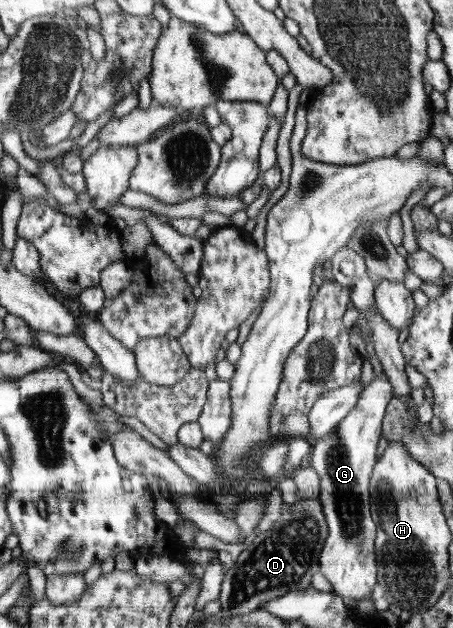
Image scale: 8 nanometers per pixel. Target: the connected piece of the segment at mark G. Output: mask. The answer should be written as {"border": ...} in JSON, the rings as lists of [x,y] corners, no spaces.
{"border":[[[384,373],[377,377],[359,395],[357,404],[351,412],[323,439],[311,441],[311,467],[317,469],[320,480],[320,496],[323,512],[328,524],[328,537],[320,552],[321,574],[331,582],[334,593],[342,599],[353,599],[356,602],[362,598],[371,597],[377,590],[377,559],[375,554],[375,539],[378,526],[370,513],[370,478],[374,464],[375,453],[382,432],[382,420],[384,419],[387,405],[394,397],[394,390],[388,376]]]}

